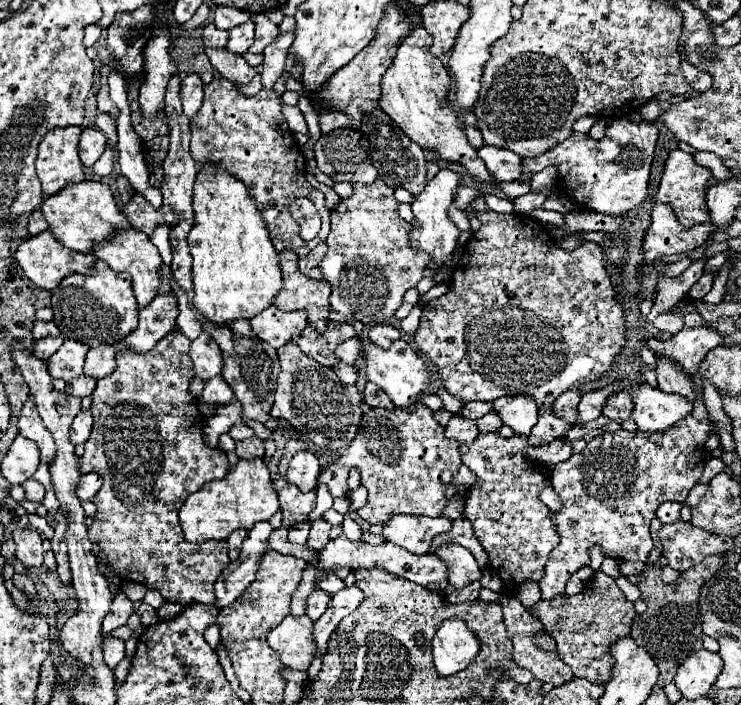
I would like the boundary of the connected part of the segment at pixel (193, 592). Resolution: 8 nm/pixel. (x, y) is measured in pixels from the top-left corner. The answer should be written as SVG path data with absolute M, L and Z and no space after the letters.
M172 331L168 333L164 339L160 339L148 353L134 353L132 349L120 349L118 355L116 355L116 369L112 375L104 377L104 379L98 379L98 387L96 391L92 393L92 415L94 415L94 427L92 427L92 433L90 433L90 439L84 443L86 451L80 459L80 469L84 473L100 473L104 477L104 485L100 487L100 491L94 495L94 505L96 505L96 517L92 521L92 525L88 527L88 539L92 543L98 543L108 561L100 561L98 567L100 567L100 573L104 577L108 577L110 573L118 575L122 581L138 581L138 583L144 583L148 589L158 589L162 593L164 599L168 601L174 601L174 603L182 603L182 605L188 605L188 603L214 603L216 601L216 595L214 595L214 583L216 579L222 575L224 567L228 567L230 559L228 559L228 543L227 540L210 540L205 541L204 545L200 547L194 547L192 543L188 543L182 535L182 527L180 527L180 519L178 519L178 511L184 503L184 499L192 493L192 491L198 491L206 481L212 481L212 479L222 479L226 473L228 473L228 457L222 449L212 449L204 443L204 415L200 413L198 409L198 399L194 395L190 395L188 391L188 385L194 377L194 371L192 371L192 361L190 361L190 339L186 335L182 335L180 331Z

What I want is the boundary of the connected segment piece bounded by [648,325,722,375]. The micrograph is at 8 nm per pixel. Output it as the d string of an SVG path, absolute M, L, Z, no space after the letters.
M704 325L700 327L684 327L680 333L672 335L670 341L658 341L648 339L648 345L654 353L666 355L674 363L682 365L683 369L690 375L698 374L698 365L704 359L704 355L720 345L720 333L712 331Z

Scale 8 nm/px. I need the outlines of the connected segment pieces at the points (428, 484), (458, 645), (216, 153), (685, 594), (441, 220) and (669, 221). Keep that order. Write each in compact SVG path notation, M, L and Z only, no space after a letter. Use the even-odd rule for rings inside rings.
M414 403L410 409L412 411L398 409L398 407L396 409L380 409L380 407L368 409L362 415L358 433L352 439L352 443L318 477L318 481L328 487L328 491L332 493L333 497L341 497L345 496L347 491L349 491L347 478L350 469L352 467L360 469L362 485L368 489L368 501L357 513L362 519L366 519L368 523L382 525L384 519L388 519L390 513L410 513L410 515L440 517L444 507L446 507L444 491L446 491L448 483L452 481L454 473L458 471L458 467L462 465L458 443L444 437L444 427L434 421L432 409L428 409L424 403Z
M446 619L434 635L432 655L442 677L466 669L478 653L478 639L460 619Z
M280 33L272 45L264 49L264 71L262 71L262 91L256 97L246 97L238 91L236 85L232 85L228 79L212 79L208 85L204 85L204 101L200 111L196 113L196 119L192 119L192 143L190 151L196 159L198 167L204 161L218 161L220 167L236 175L246 183L250 189L250 195L256 199L258 209L262 211L262 217L268 225L270 239L274 249L280 251L292 251L300 259L306 257L320 241L326 239L330 231L330 209L324 205L324 195L318 193L308 181L306 181L306 159L302 155L300 145L296 145L288 125L284 123L282 111L280 111L280 97L272 91L272 85L278 81L278 77L284 73L284 63L288 55L288 47L292 45L294 33ZM294 197L308 197L320 217L322 217L322 229L312 241L304 241L298 231L298 223L290 217L288 205Z
M714 555L704 559L702 563L698 563L696 567L680 573L680 577L674 583L664 583L660 579L660 567L656 563L656 557L650 557L650 561L646 563L644 573L638 575L638 589L640 589L640 599L648 605L648 609L642 615L634 617L632 623L632 639L644 647L652 659L656 661L658 669L660 669L660 677L656 687L666 687L680 663L684 663L684 659L688 659L692 653L696 653L702 647L702 621L700 621L700 607L698 607L698 595L700 595L700 587L704 585L706 579L710 579L720 565L724 563L724 557Z
M440 169L434 175L434 179L428 181L426 189L412 203L414 221L412 221L412 231L410 231L410 243L428 255L434 255L432 259L436 259L444 265L448 263L452 251L458 245L458 237L460 237L460 229L448 217L448 207L454 203L458 187L462 187L462 175L456 171L450 171L450 169Z
M654 203L652 221L650 221L650 227L646 229L644 243L642 243L642 255L646 261L684 255L700 247L702 243L706 243L712 231L714 231L712 223L694 225L690 229L682 227L668 205Z

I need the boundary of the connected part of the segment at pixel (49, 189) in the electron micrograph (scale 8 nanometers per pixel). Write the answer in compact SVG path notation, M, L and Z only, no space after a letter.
M56 127L42 139L36 171L46 195L54 195L68 183L84 181L84 167L78 157L78 135L80 127Z

